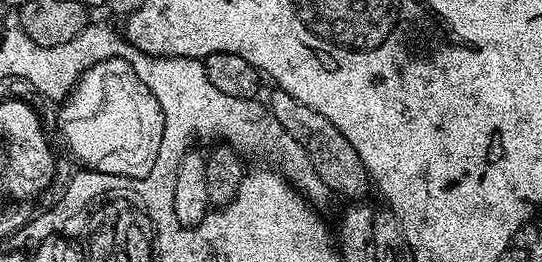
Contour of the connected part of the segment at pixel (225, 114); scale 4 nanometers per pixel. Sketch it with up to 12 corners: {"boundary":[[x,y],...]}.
{"boundary":[[120,46],[158,92],[164,141],[244,156],[279,151],[308,203],[329,198],[307,152],[266,102],[221,93],[198,59]]}

